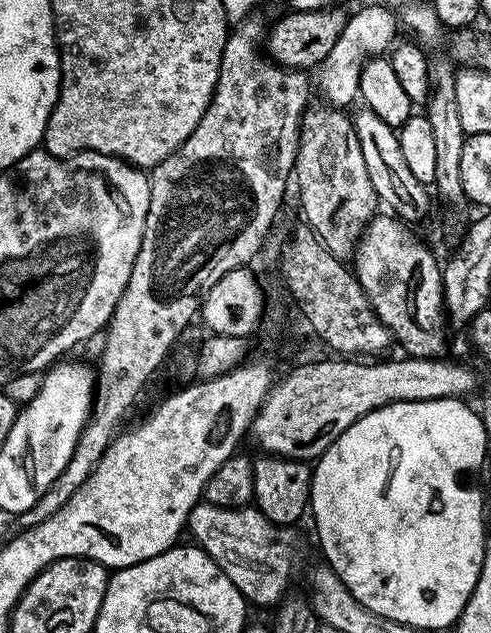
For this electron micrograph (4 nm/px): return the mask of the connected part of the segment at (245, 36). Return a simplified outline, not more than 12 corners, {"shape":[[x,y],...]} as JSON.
{"shape":[[236,22],[197,129],[150,172],[53,517],[225,273],[262,249],[313,83]]}

